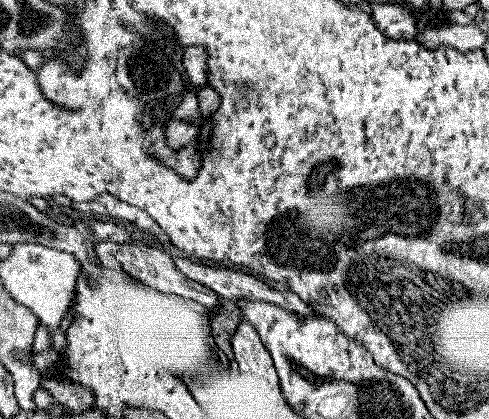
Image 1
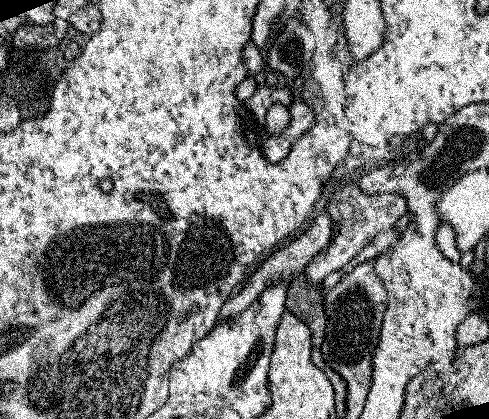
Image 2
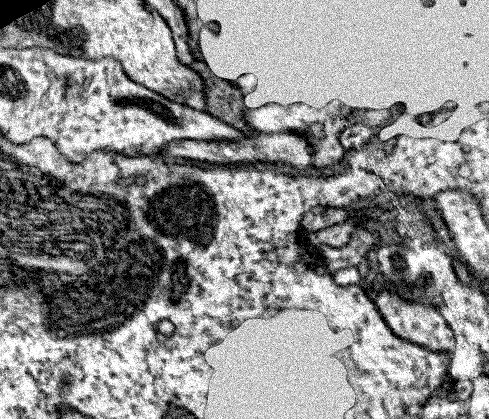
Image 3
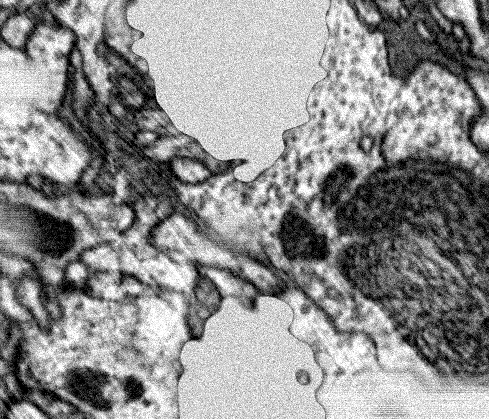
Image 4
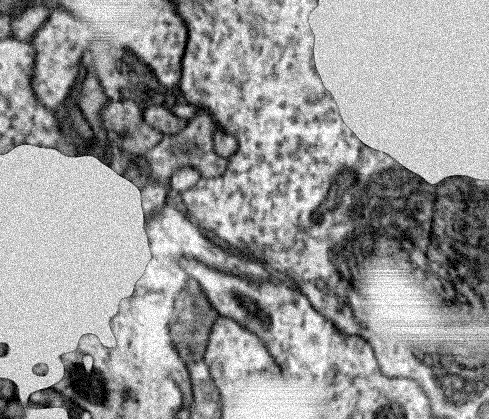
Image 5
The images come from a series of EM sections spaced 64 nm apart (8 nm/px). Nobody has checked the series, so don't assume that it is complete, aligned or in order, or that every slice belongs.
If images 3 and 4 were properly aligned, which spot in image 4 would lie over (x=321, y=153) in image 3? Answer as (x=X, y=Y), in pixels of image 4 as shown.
(x=155, y=224)

